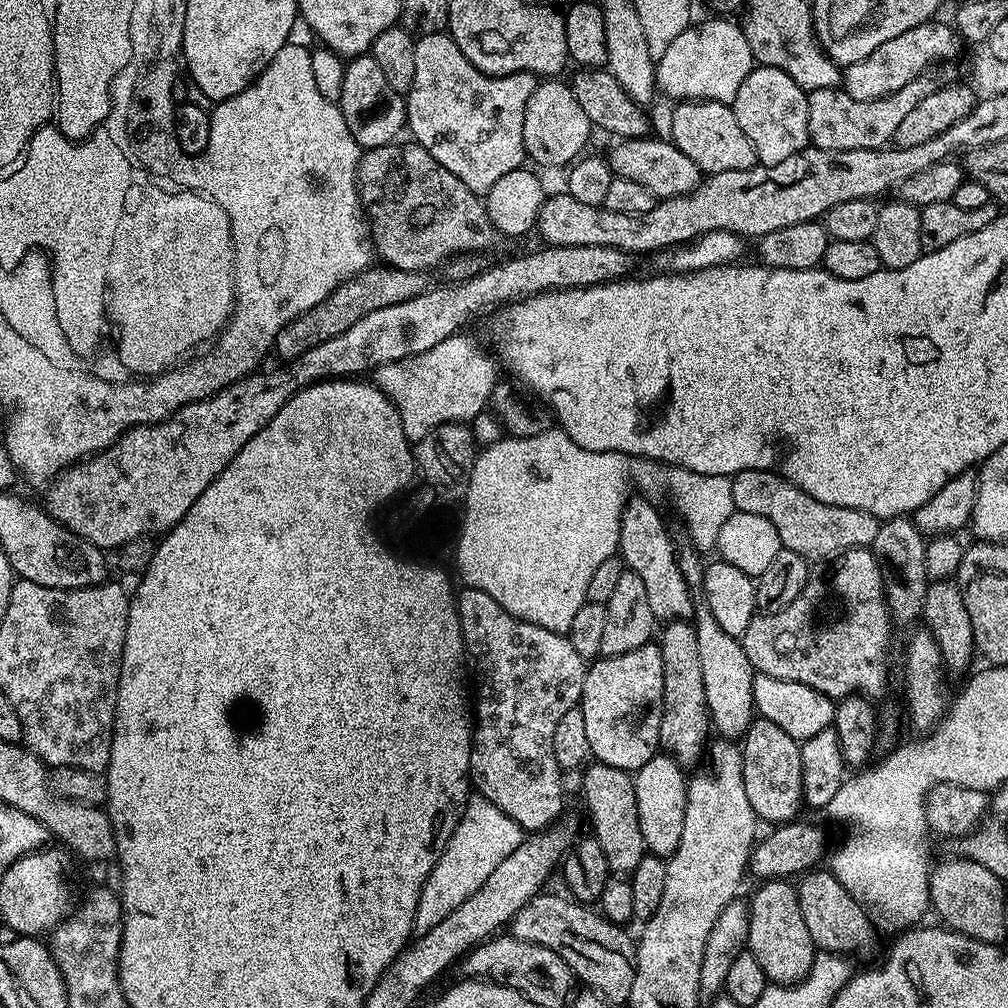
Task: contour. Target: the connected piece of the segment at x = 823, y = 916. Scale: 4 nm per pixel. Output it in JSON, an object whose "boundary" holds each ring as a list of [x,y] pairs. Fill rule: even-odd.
{"boundary":[[[820,871],[803,873],[798,883],[802,919],[806,922],[806,930],[810,930],[810,938],[822,952],[839,952],[848,958],[866,955],[875,946],[878,937],[871,918],[831,871]]]}

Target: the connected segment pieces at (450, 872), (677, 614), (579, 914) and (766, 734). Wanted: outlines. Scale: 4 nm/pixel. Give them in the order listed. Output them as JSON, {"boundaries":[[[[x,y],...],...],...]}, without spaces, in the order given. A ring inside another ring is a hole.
{"boundaries":[[[[473,795],[464,807],[460,821],[456,823],[454,834],[446,846],[446,850],[438,858],[434,870],[430,870],[430,878],[426,878],[426,886],[422,886],[422,894],[418,898],[418,910],[416,911],[417,933],[428,932],[442,918],[454,914],[470,894],[482,890],[482,884],[494,874],[494,870],[518,850],[522,839],[522,830],[514,818],[510,818],[494,802],[490,802],[485,796]]],[[[633,495],[624,505],[623,518],[620,520],[619,555],[627,571],[642,578],[642,583],[646,585],[646,599],[657,621],[688,620],[694,612],[693,589],[689,588],[686,578],[682,578],[677,545],[672,545],[672,536],[659,510],[644,496],[647,495]]],[[[541,894],[526,902],[512,919],[511,936],[554,950],[570,966],[573,977],[584,983],[581,985],[599,992],[614,1006],[627,1005],[634,990],[637,941],[633,937],[631,940],[621,925],[610,923],[595,907],[564,896]]],[[[753,719],[750,727],[744,731],[742,778],[746,786],[746,798],[750,798],[750,806],[757,818],[769,820],[777,826],[797,819],[796,811],[802,808],[804,799],[800,746],[801,741],[790,738],[786,730],[769,720]]]]}

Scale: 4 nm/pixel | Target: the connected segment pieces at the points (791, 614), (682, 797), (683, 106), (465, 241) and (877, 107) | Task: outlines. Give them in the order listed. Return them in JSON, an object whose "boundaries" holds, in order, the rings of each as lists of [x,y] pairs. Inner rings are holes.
{"boundaries":[[[[851,548],[841,552],[839,556],[831,557],[827,562],[820,562],[809,571],[806,586],[802,586],[802,594],[777,612],[765,612],[758,614],[746,626],[746,634],[739,637],[740,645],[746,650],[746,658],[750,658],[753,669],[759,675],[778,678],[779,680],[789,680],[790,682],[802,682],[802,686],[810,686],[822,694],[826,694],[831,700],[837,702],[844,699],[845,696],[855,696],[857,694],[865,698],[877,698],[888,688],[888,651],[892,648],[892,628],[894,621],[888,614],[888,603],[884,597],[884,579],[880,573],[880,567],[876,561],[876,555],[866,548]]],[[[658,754],[634,773],[638,798],[638,826],[642,826],[644,847],[653,856],[667,858],[675,852],[682,838],[682,822],[686,818],[688,780],[685,769],[667,754]]],[[[686,100],[675,105],[672,112],[672,143],[698,166],[701,173],[711,174],[726,170],[746,170],[757,167],[756,151],[738,126],[738,118],[734,118],[731,107],[713,100]]],[[[415,142],[400,143],[369,148],[360,158],[360,198],[366,205],[375,255],[382,256],[387,265],[398,270],[428,272],[439,269],[454,256],[484,254],[487,248],[494,247],[498,233],[490,222],[483,199],[432,158],[423,146]]],[[[931,75],[919,76],[916,80],[906,82],[900,92],[892,96],[883,96],[880,100],[870,100],[868,102],[858,102],[858,98],[850,98],[850,94],[844,92],[843,87],[827,88],[826,90],[814,90],[808,93],[808,113],[810,122],[808,123],[808,139],[811,147],[822,150],[866,150],[867,148],[882,148],[891,141],[894,130],[906,119],[906,114],[926,98],[926,94],[936,91],[937,81],[931,80]]]]}

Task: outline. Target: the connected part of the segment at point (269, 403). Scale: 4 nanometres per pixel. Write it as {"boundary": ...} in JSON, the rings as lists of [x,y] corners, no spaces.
{"boundary":[[[540,246],[537,252],[516,256],[494,268],[487,267],[479,276],[444,282],[441,283],[441,288],[429,287],[428,291],[418,294],[418,298],[398,302],[398,306],[382,306],[382,310],[374,310],[366,314],[366,318],[358,318],[358,322],[354,322],[350,330],[338,334],[338,338],[330,338],[322,342],[322,346],[314,346],[314,350],[306,350],[306,354],[287,361],[286,366],[280,366],[284,368],[276,368],[273,372],[257,370],[221,392],[214,393],[209,400],[199,400],[196,404],[180,408],[159,424],[137,424],[128,432],[122,433],[111,448],[105,448],[95,456],[65,468],[47,485],[43,493],[43,507],[58,523],[65,524],[74,534],[105,550],[120,550],[125,544],[132,544],[135,540],[153,538],[156,535],[159,537],[171,530],[183,518],[186,510],[190,510],[190,506],[198,502],[198,494],[202,494],[202,490],[206,490],[206,486],[210,486],[210,482],[214,482],[214,478],[218,478],[218,474],[226,470],[238,450],[242,450],[242,446],[246,446],[246,442],[250,442],[250,438],[254,438],[260,428],[271,422],[274,414],[282,410],[284,403],[308,385],[315,384],[318,380],[356,378],[390,362],[422,354],[422,350],[430,350],[430,346],[438,346],[438,342],[457,335],[463,329],[460,328],[463,324],[470,323],[483,311],[491,313],[501,306],[522,300],[525,296],[537,296],[539,292],[562,288],[589,288],[595,284],[611,284],[614,280],[623,280],[631,273],[628,271],[632,268],[632,260],[633,253],[623,252],[614,246]]]}

